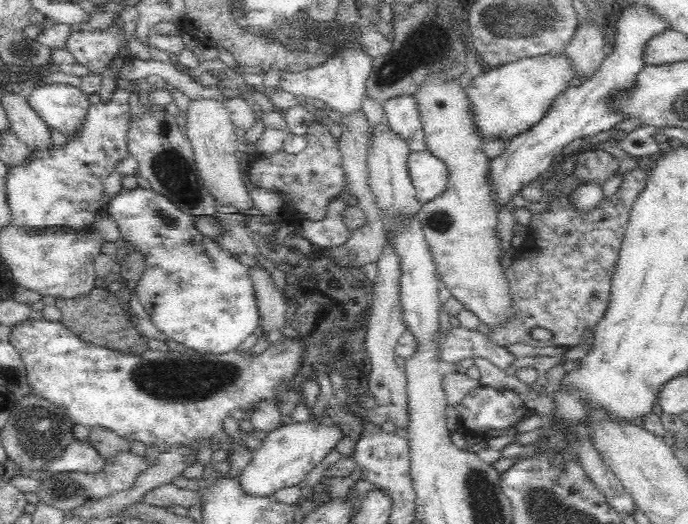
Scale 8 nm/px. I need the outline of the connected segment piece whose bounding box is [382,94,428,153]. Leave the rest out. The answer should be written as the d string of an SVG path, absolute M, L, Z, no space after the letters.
M416 94L397 95L383 101L382 105L390 127L408 141L411 152L428 150Z

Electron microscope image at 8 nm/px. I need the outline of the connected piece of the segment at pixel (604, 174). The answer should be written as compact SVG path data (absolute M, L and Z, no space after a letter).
M602 149L582 150L578 151L573 175L576 176L580 184L587 181L600 181L600 183L604 183L617 173L618 170L618 159L612 153Z

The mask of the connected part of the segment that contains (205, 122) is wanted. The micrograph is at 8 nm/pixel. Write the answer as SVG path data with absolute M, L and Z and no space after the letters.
M217 96L192 98L184 114L186 136L191 141L200 175L210 193L220 205L232 204L238 206L240 212L250 212L252 197L249 197L245 184L241 182L241 168L235 155L234 133L232 133L233 123L226 109L225 100L220 100Z

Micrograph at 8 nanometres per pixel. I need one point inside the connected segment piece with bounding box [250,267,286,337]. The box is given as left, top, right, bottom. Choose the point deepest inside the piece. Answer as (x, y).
(271, 305)

